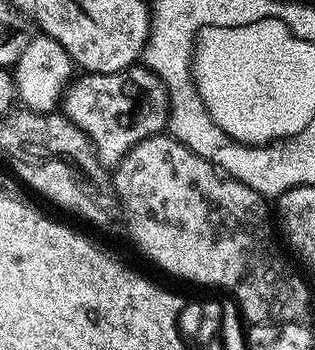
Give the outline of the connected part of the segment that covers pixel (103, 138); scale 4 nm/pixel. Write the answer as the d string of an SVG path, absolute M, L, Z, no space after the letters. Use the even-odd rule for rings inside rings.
M132 66L121 72L88 72L76 75L67 85L61 112L91 139L96 149L104 148L121 157L137 142L160 131L159 96L161 100L161 81L146 66Z

